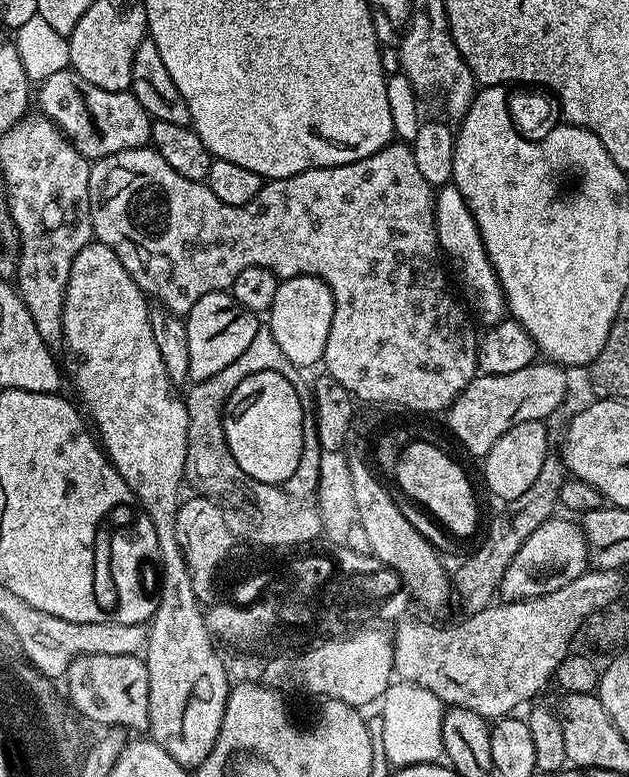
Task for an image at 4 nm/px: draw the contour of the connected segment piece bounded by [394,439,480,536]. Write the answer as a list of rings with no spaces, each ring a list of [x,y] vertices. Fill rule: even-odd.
[[[413,439],[400,452],[394,477],[400,488],[412,500],[417,500],[432,516],[437,516],[456,536],[472,536],[480,512],[476,509],[476,496],[468,476],[436,444]]]

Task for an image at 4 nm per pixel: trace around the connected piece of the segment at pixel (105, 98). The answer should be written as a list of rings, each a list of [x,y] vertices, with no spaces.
[[[65,70],[39,81],[39,111],[52,120],[71,144],[90,162],[118,154],[122,150],[143,148],[151,141],[153,119],[131,91],[111,92],[93,88],[86,78]]]

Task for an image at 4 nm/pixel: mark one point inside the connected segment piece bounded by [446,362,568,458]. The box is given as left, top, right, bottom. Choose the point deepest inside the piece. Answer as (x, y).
(490, 405)

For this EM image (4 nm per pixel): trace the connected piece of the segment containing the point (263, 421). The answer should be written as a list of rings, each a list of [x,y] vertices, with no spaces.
[[[263,370],[244,378],[225,401],[222,411],[225,444],[250,478],[284,486],[297,475],[302,455],[303,410],[295,386],[285,377]]]

